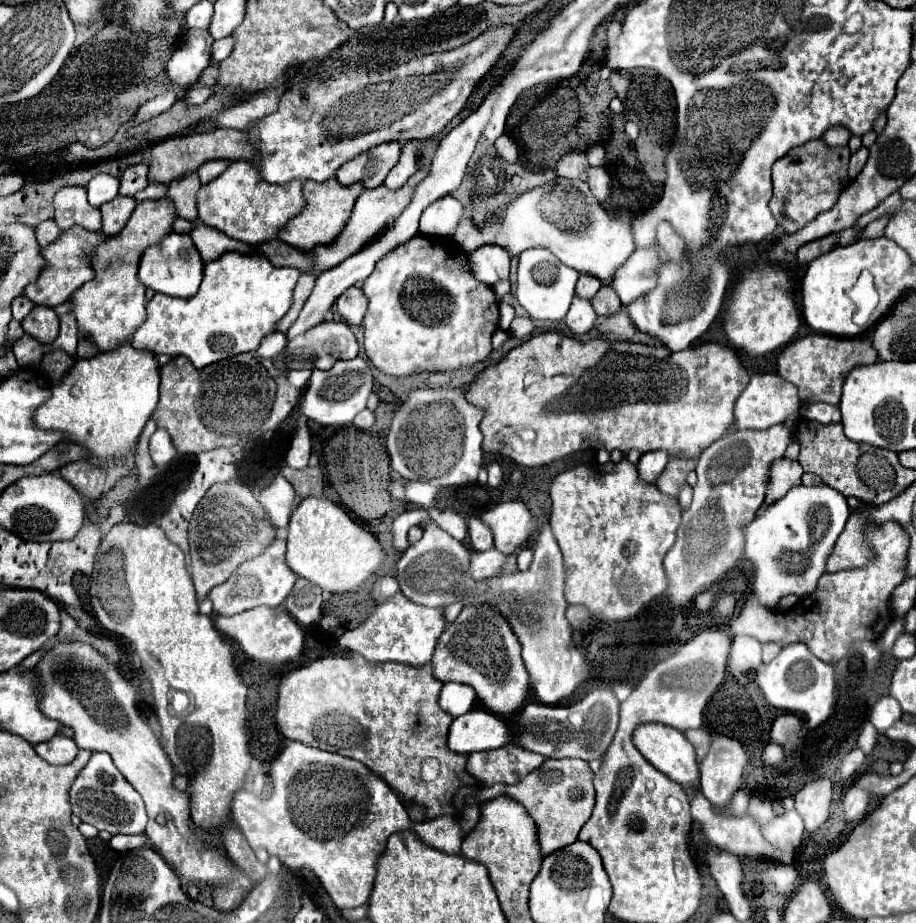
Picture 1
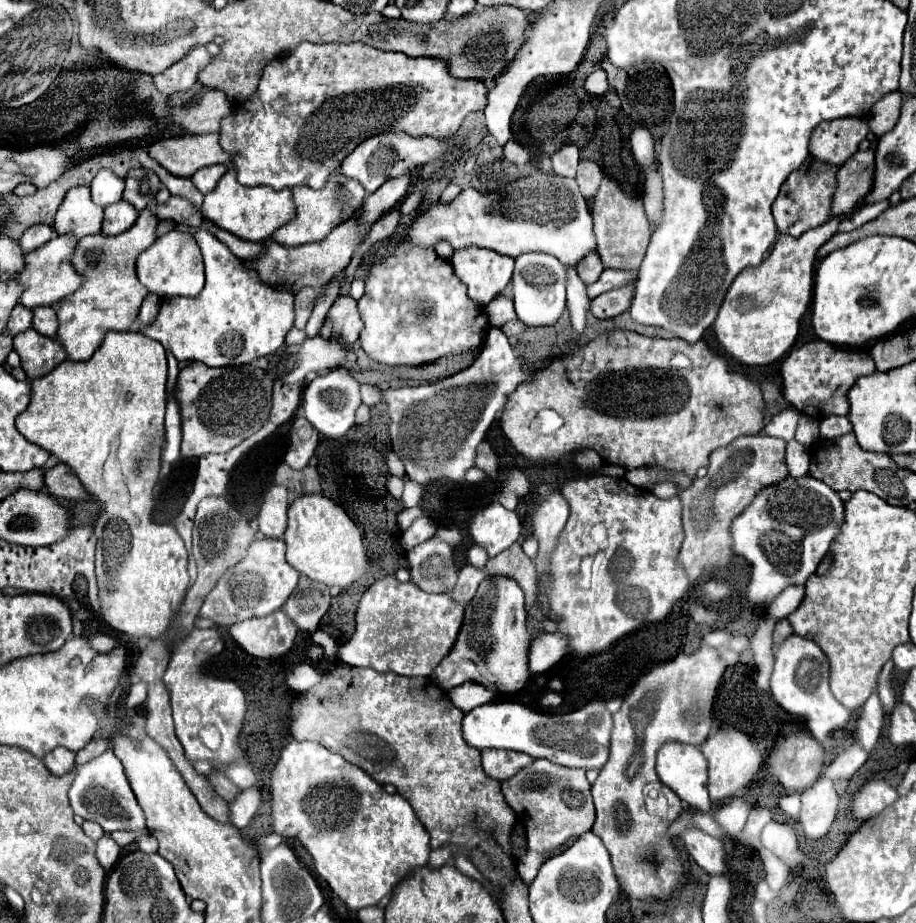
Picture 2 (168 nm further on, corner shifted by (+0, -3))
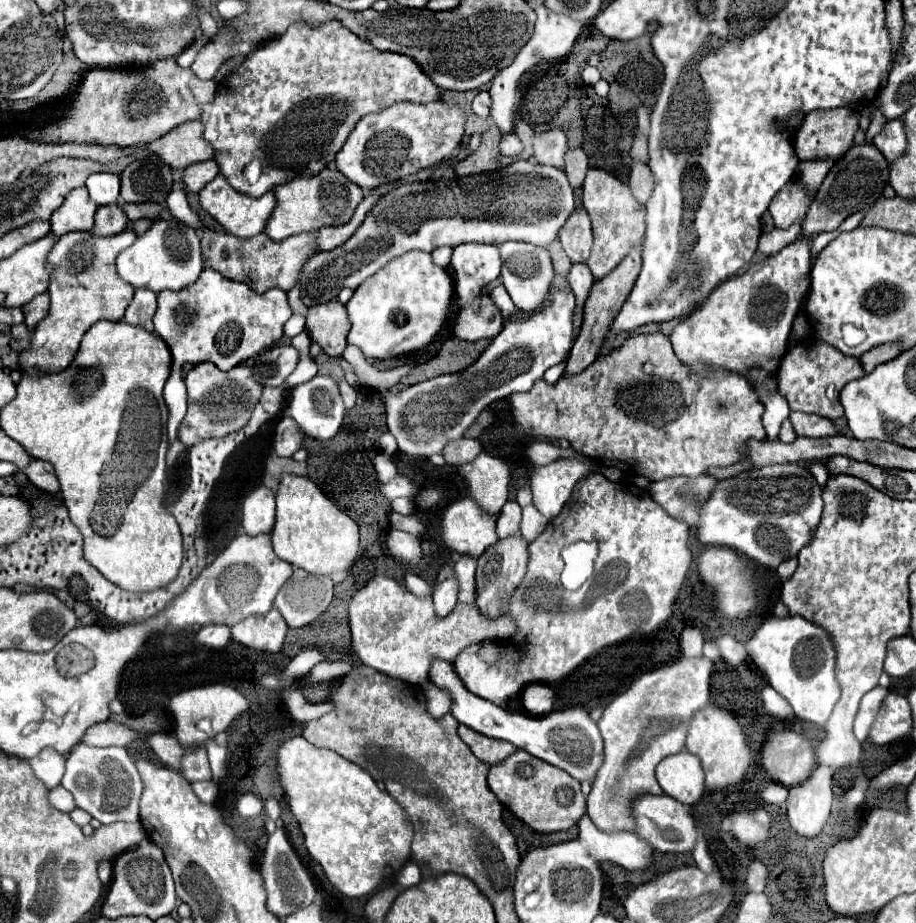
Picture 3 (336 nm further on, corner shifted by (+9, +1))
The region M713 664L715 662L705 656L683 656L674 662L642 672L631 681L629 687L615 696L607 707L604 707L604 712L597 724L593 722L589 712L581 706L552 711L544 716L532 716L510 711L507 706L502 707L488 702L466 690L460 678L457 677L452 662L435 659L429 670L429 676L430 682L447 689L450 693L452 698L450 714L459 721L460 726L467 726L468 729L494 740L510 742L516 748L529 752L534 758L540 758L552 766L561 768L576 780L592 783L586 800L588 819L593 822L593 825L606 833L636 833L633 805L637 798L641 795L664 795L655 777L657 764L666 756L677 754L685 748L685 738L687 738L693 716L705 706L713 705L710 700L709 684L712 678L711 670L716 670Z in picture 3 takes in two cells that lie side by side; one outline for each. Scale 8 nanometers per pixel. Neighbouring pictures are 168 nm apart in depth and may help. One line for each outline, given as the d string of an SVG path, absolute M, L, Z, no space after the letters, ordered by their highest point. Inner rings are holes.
M705 656L679 658L674 662L662 664L658 668L646 670L631 681L629 687L613 698L600 720L597 722L601 737L604 740L604 759L595 779L592 781L591 791L587 795L588 819L593 825L606 833L631 832L636 833L633 805L641 795L664 795L655 777L657 764L669 756L677 754L685 748L685 738L690 728L693 716L705 706L711 704L710 678L715 662Z
M439 659L432 662L429 676L430 682L447 689L450 693L452 698L450 714L459 721L460 726L467 726L468 729L494 740L510 742L516 748L529 752L534 758L540 758L552 766L561 768L576 780L592 783L595 779L604 759L604 740L598 724L593 722L585 708L574 706L552 711L544 716L510 711L507 706L502 707L471 694L457 677L454 663Z

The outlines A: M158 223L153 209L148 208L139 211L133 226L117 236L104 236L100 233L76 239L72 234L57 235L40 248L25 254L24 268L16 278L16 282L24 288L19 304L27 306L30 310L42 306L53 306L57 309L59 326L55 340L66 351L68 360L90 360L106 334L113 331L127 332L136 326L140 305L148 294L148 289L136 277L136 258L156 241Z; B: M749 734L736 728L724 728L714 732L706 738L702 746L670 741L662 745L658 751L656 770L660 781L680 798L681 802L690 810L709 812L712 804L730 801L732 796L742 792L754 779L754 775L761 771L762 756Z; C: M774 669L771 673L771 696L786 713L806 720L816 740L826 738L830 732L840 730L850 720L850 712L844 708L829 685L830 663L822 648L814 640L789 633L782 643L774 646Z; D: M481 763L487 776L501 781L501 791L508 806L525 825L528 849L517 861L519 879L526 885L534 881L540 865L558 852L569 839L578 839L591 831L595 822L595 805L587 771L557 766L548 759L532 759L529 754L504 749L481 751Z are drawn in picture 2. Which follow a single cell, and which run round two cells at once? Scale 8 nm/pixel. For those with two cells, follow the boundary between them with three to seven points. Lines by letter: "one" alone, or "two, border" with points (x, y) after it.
A: two, border (78, 239), (70, 255), (70, 262), (83, 279), (81, 284), (56, 307)
B: two, border (699, 747), (706, 760), (708, 771), (706, 786), (712, 803)
C: one
D: two, border (533, 760), (516, 773), (501, 781)

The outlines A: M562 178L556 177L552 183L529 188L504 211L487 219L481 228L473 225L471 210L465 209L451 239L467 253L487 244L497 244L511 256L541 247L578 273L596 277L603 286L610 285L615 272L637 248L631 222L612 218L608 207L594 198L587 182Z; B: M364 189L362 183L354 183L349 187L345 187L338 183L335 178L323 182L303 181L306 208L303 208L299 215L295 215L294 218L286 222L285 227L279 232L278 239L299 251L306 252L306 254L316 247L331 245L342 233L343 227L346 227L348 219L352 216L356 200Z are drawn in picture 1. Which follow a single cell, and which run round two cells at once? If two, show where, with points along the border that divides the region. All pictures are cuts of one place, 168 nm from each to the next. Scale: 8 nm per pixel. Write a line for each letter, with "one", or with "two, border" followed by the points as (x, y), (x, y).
A: one
B: one

